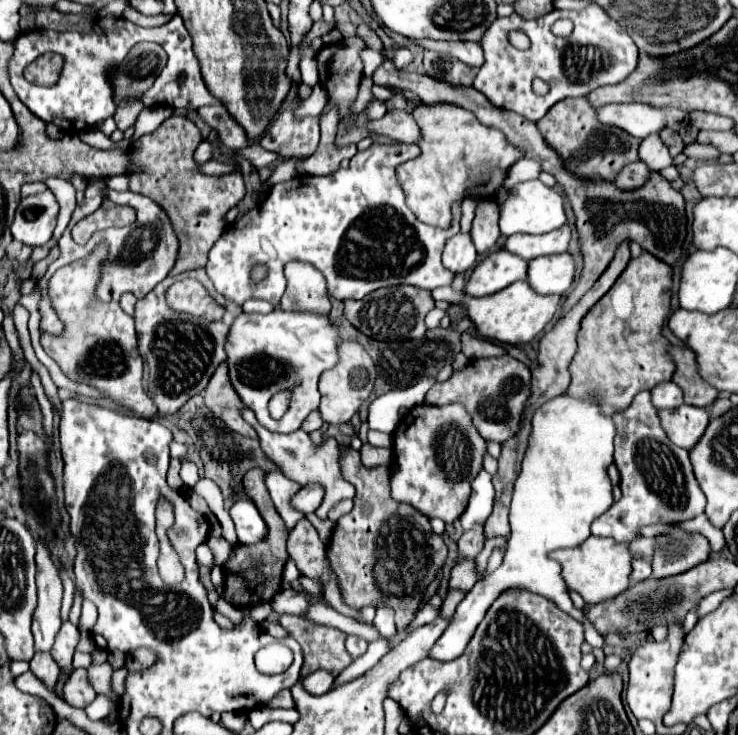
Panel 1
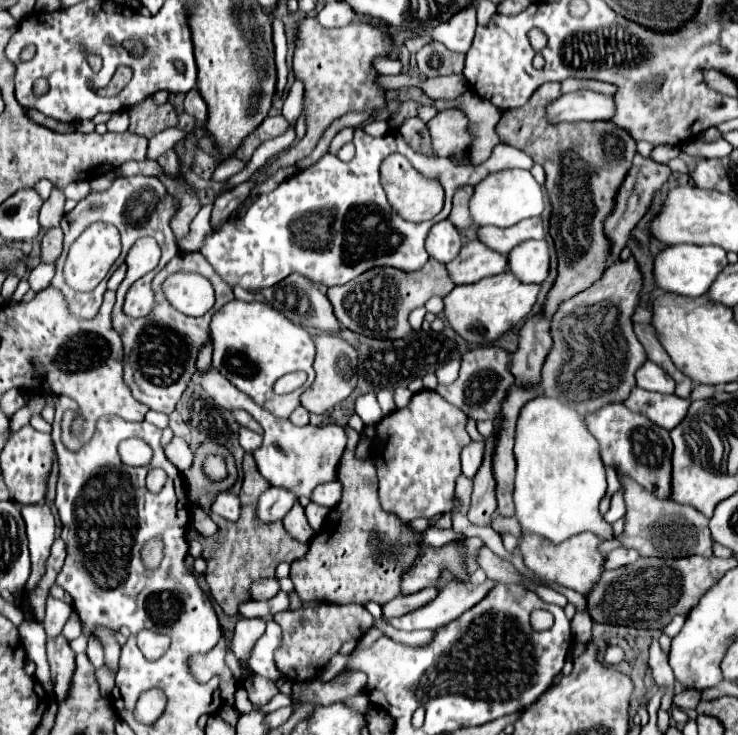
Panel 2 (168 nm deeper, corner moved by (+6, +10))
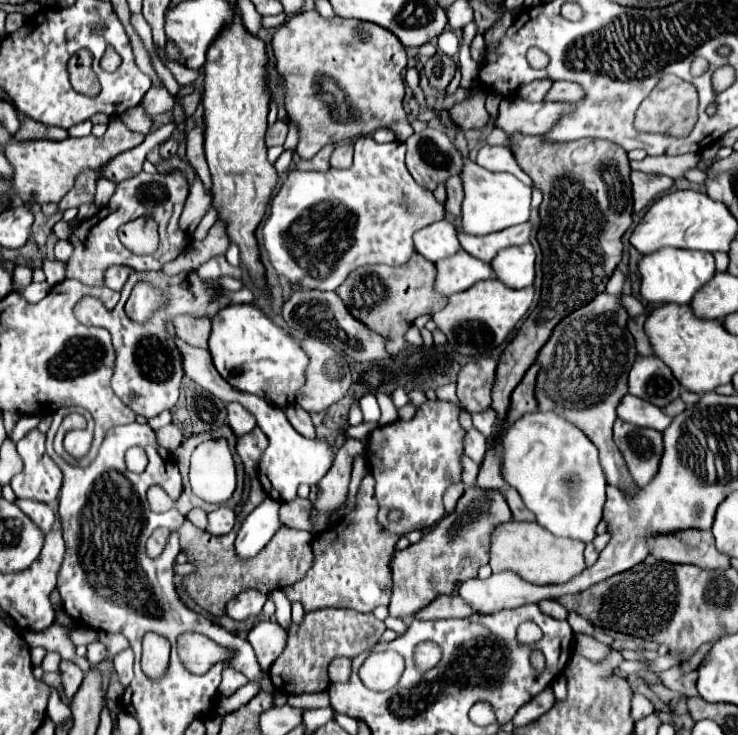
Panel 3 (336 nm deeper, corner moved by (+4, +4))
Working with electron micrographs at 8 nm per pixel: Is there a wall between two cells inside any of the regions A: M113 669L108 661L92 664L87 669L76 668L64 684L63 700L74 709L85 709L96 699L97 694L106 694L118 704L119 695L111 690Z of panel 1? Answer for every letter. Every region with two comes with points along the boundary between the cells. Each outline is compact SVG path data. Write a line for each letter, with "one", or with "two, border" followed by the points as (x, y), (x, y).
A: two, border (87, 669), (88, 681), (97, 693)

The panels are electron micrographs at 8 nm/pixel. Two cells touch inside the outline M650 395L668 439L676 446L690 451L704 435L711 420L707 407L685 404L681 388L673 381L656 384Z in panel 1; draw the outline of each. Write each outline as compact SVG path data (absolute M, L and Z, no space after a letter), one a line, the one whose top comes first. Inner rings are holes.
M673 381L656 384L650 391L650 395L656 409L675 410L678 406L685 404L681 388Z
M682 404L675 410L657 409L657 413L668 439L688 451L704 435L712 417L707 407L689 406L689 404Z

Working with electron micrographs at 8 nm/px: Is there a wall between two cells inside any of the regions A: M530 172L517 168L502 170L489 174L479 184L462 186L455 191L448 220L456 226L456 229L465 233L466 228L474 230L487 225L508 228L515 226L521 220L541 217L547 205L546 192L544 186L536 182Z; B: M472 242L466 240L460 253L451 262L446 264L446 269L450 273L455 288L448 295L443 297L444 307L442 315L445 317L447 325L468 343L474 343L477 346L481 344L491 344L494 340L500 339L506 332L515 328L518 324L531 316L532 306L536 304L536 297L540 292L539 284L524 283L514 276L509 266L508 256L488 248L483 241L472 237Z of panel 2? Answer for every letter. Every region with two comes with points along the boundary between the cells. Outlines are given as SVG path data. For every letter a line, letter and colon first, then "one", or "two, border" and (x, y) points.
A: two, border (475, 185), (469, 199), (469, 214), (476, 227)
B: two, border (506, 268), (495, 275), (484, 277), (472, 283), (455, 285)

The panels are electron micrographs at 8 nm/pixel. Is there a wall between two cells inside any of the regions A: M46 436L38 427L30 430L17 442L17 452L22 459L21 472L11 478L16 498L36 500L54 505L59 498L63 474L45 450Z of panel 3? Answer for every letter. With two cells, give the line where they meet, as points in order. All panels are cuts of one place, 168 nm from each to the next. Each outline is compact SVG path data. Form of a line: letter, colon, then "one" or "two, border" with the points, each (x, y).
A: one

